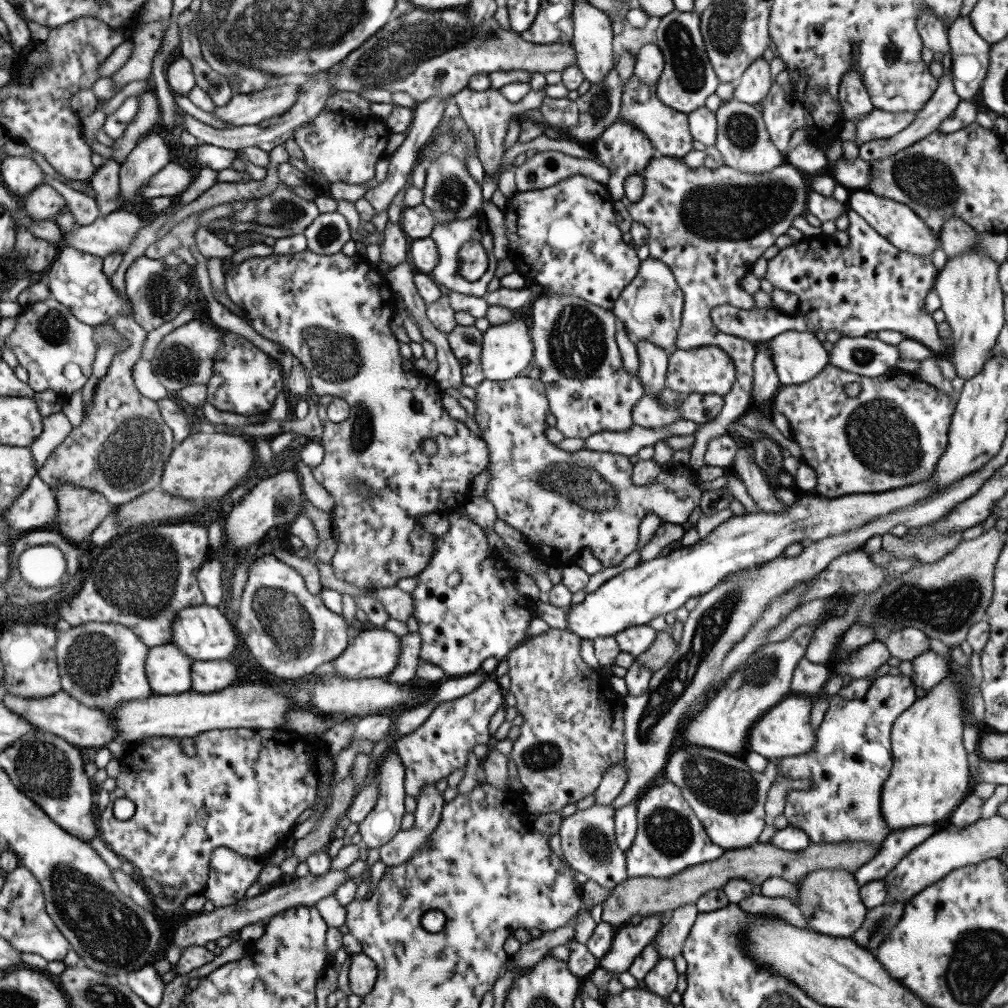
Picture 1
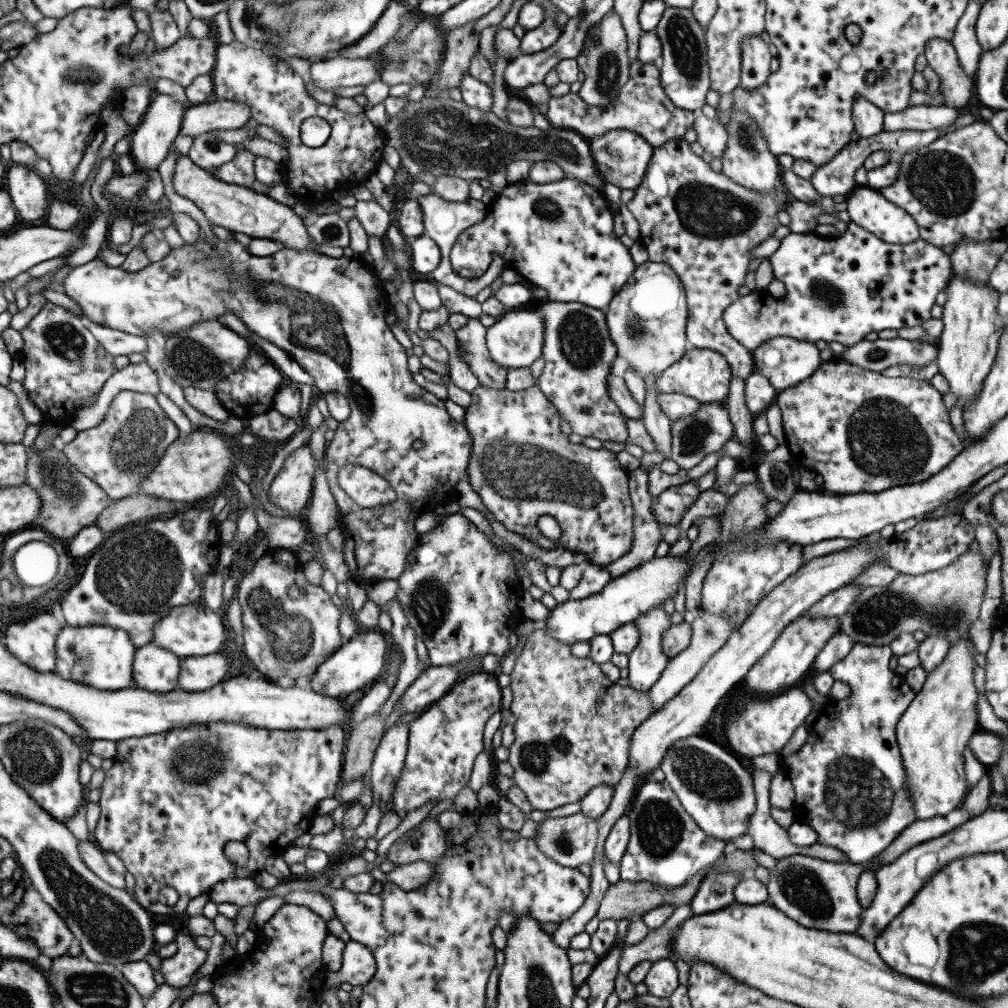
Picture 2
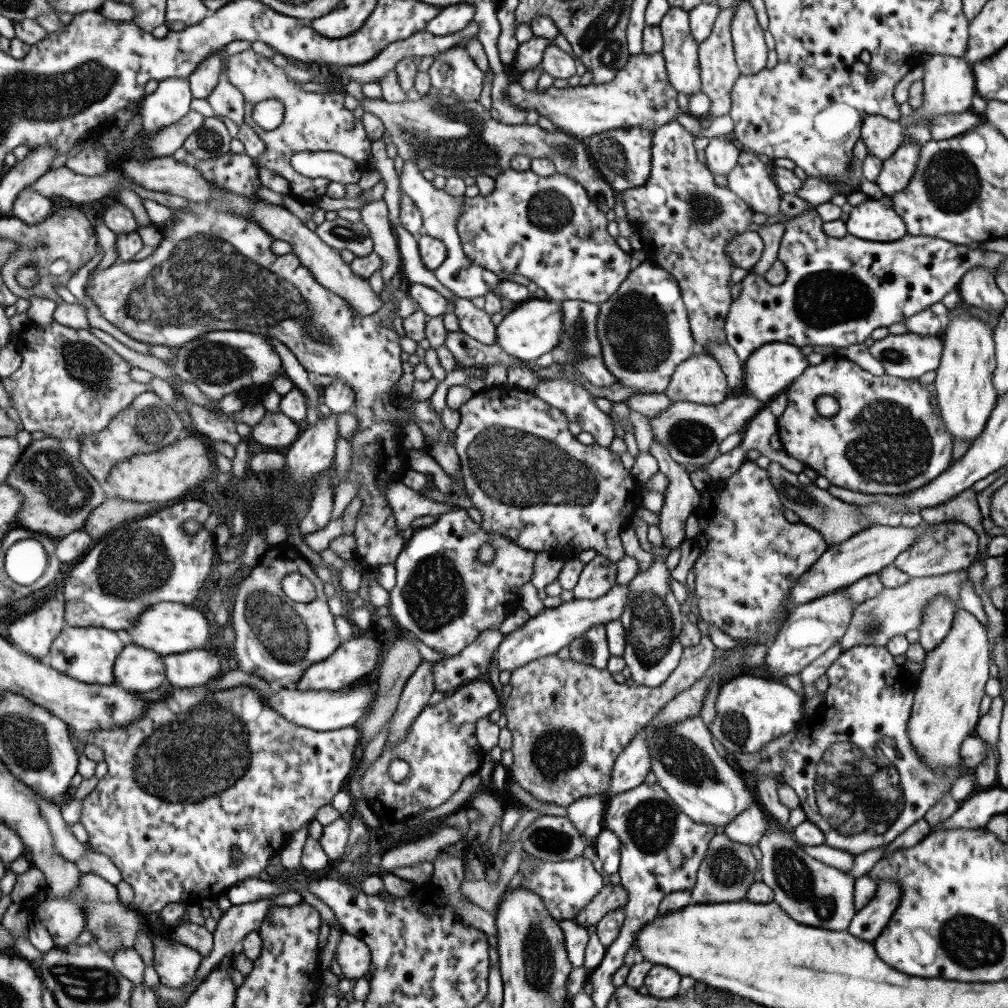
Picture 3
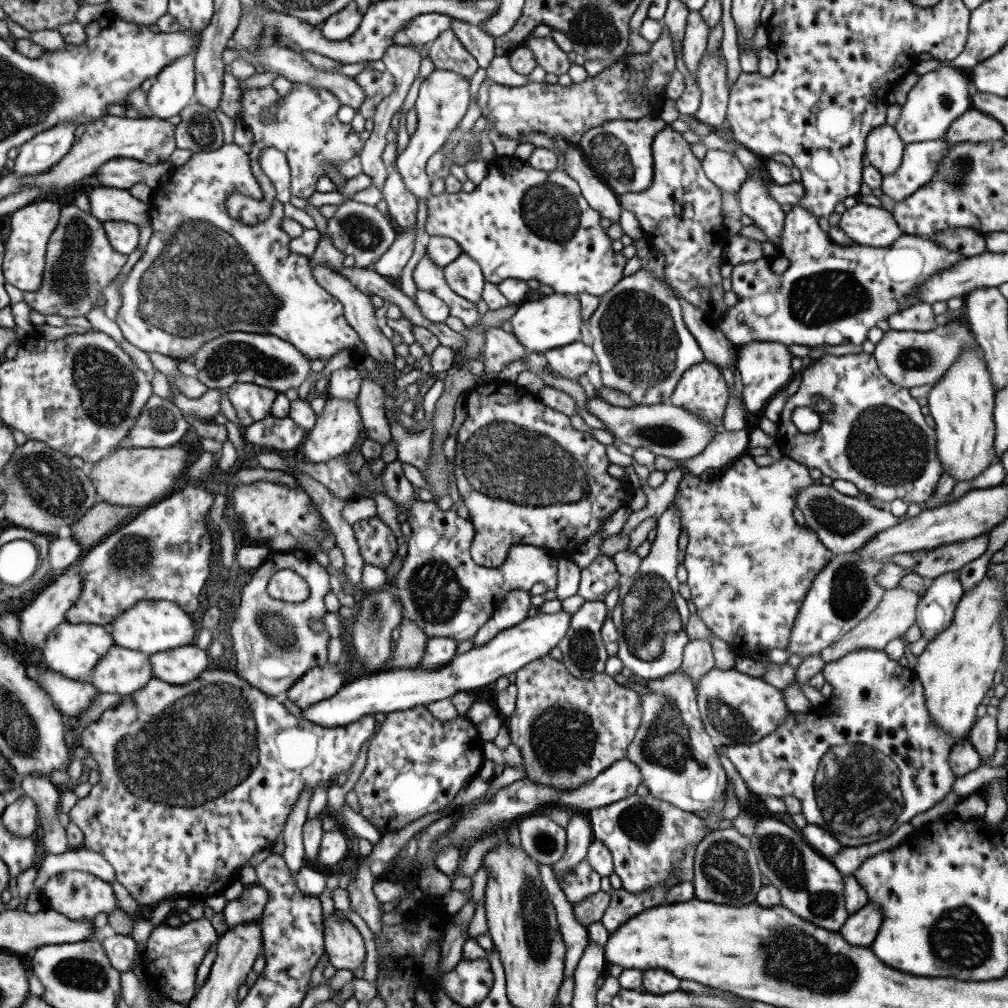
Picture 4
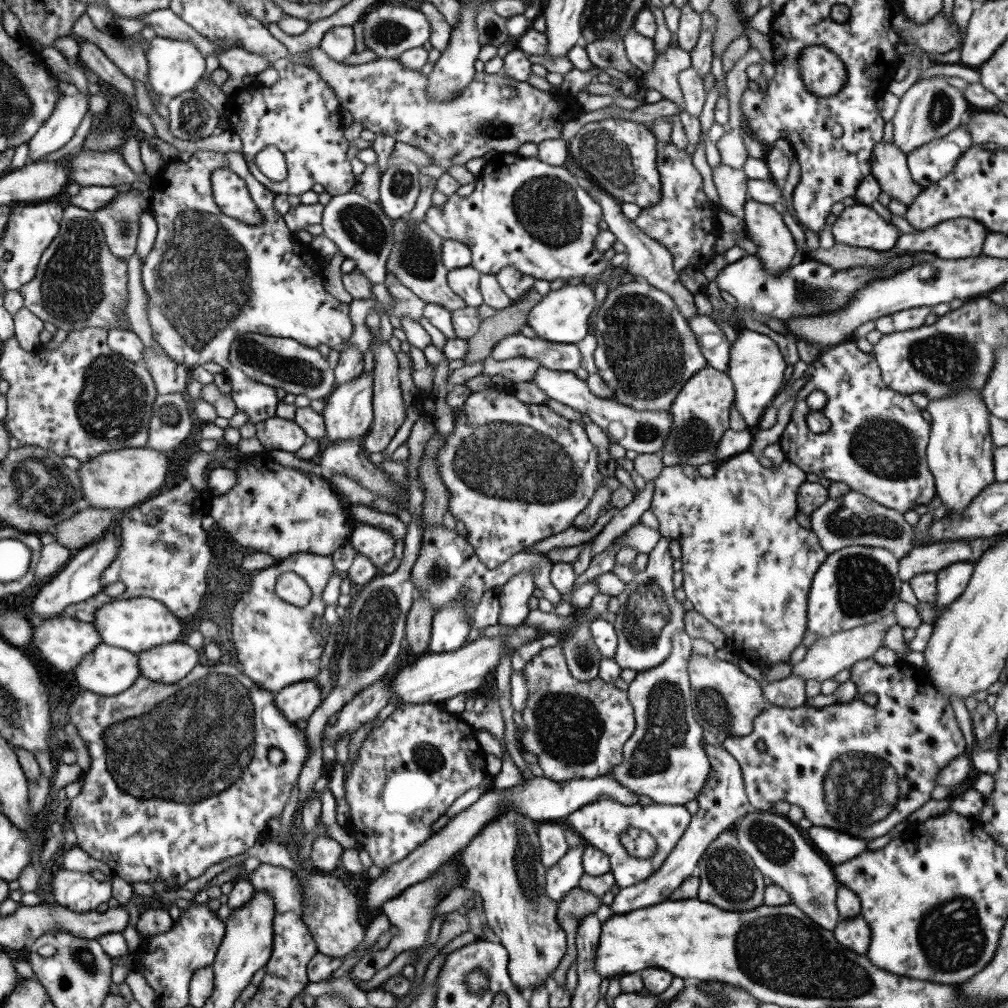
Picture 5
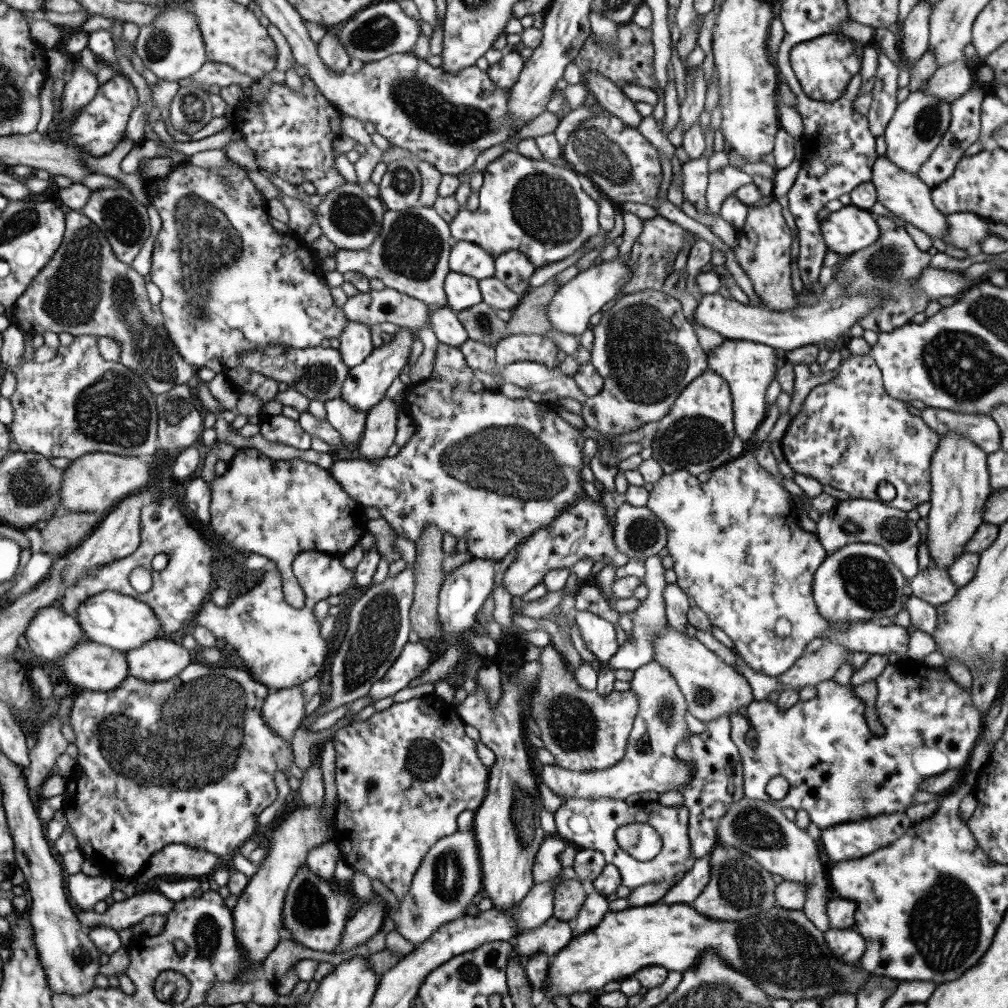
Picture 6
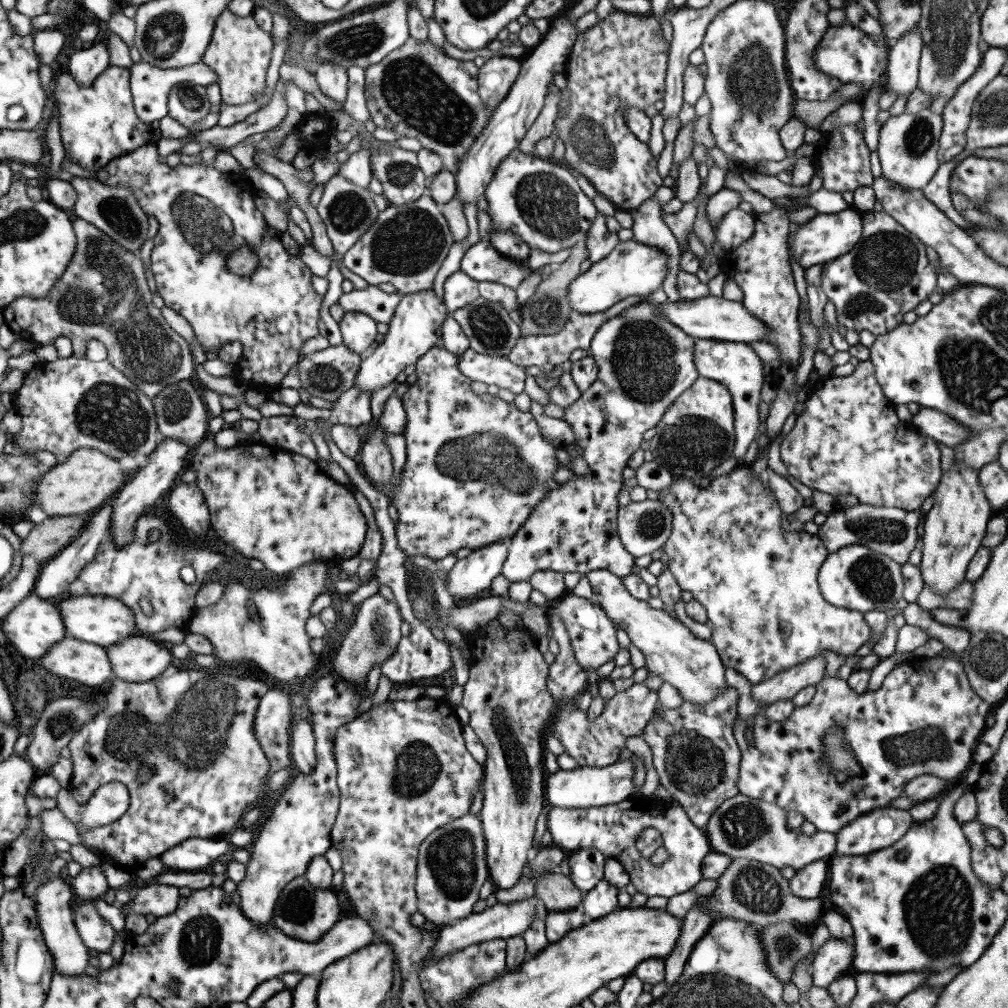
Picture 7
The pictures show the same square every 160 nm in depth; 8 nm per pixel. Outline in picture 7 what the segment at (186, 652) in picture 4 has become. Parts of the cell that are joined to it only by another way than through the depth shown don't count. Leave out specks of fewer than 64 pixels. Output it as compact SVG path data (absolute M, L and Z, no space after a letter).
M131 635L130 637L123 638L115 642L115 645L106 648L107 660L110 662L114 677L125 682L145 682L175 666L171 664L174 659L168 645L157 643L148 636Z

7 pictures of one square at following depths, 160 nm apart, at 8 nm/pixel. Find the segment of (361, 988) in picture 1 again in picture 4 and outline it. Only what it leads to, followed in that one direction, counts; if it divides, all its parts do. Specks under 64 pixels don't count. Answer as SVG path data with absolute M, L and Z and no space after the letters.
M336 911L322 916L324 952L328 962L336 969L352 972L363 965L363 939L347 919L340 919L336 915Z

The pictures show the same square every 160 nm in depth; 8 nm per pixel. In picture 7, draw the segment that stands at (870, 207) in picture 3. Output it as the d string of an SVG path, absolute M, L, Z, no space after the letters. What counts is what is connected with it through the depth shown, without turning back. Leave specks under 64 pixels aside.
M849 207L835 214L817 213L807 222L798 225L786 242L792 258L801 268L819 265L845 254L859 240L862 233L862 212Z

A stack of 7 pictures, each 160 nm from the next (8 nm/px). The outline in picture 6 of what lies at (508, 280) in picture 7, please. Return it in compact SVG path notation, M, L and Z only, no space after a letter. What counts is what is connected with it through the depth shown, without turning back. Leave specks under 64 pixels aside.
M467 241L451 243L448 256L451 272L466 274L481 280L494 276L494 258L486 250Z

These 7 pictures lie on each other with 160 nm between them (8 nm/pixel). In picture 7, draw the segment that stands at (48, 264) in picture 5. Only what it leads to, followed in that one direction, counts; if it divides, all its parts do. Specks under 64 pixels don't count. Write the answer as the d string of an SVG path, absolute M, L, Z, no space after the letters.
M81 218L72 222L76 245L73 256L63 271L61 278L43 298L33 299L20 297L2 310L4 324L11 332L16 333L17 339L32 341L37 346L52 344L55 338L65 336L72 344L72 355L75 358L84 356L85 343L97 340L106 348L106 360L135 383L141 392L150 400L162 388L173 382L189 380L194 376L192 356L185 340L173 331L160 310L152 306L152 293L145 282L143 263L138 254L123 248L111 240L104 232Z

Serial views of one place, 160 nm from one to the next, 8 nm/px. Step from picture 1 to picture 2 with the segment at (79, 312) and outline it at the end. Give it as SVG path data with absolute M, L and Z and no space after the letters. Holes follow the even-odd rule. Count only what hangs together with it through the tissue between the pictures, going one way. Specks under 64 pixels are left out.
M202 233L198 241L181 241L178 247L171 247L160 261L132 273L121 267L109 267L95 258L71 268L63 279L64 293L81 310L85 319L95 324L140 337L150 330L158 330L166 336L198 322L221 320L221 314L231 310L259 338L289 352L291 358L314 378L315 394L337 391L344 395L350 413L342 424L337 425L333 439L326 443L322 458L328 489L340 512L338 525L344 539L341 548L343 562L349 577L365 584L395 580L403 574L407 557L415 550L419 538L414 530L416 518L408 502L425 502L432 507L455 503L457 494L453 486L458 480L466 480L471 437L462 423L455 422L447 414L443 401L417 385L408 373L405 349L395 340L382 312L385 303L382 281L372 269L363 269L354 258L343 255L328 257L313 250L283 248L275 255L253 256L245 244L234 238L218 239L213 244ZM415 440L421 440L423 446L413 449L411 444ZM346 464L363 466L378 474L395 491L395 500L377 508L359 507L337 484L338 470Z

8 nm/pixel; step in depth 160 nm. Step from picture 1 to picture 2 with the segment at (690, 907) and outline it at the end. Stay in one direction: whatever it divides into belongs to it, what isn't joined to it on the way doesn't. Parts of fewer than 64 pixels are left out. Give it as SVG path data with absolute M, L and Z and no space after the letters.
M687 903L679 905L659 928L649 931L639 943L627 944L618 960L619 974L627 974L641 961L652 963L663 959L673 960L674 956L670 951L672 932L691 914Z

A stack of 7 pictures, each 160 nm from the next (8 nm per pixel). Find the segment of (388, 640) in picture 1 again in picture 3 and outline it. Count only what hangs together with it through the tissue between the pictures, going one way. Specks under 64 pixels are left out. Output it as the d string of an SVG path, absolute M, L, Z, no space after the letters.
M354 635L351 640L347 640L347 642L337 647L325 660L307 667L303 671L301 678L296 682L296 689L301 691L340 691L342 688L357 684L367 678L373 668L376 668L375 664L377 664L379 649L379 636L373 639L365 636L356 637Z

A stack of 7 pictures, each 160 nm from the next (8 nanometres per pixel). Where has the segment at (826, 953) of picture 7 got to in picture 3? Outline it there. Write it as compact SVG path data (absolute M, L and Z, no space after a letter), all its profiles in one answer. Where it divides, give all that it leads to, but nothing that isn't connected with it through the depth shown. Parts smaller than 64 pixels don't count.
M890 878L880 880L873 898L863 908L855 911L846 931L865 942L872 943L885 928L891 913L897 908L900 888Z

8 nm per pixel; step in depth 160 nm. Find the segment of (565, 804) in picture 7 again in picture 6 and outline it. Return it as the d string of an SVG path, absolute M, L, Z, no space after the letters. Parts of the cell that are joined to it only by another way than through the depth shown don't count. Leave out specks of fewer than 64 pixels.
M643 665L632 671L630 689L636 694L638 711L629 731L626 747L621 759L603 770L577 772L561 769L555 765L543 765L539 781L556 796L572 798L615 798L624 800L628 796L653 791L661 794L680 790L691 782L695 772L693 762L675 758L674 746L686 741L689 731L683 719L686 702L675 679L662 666Z

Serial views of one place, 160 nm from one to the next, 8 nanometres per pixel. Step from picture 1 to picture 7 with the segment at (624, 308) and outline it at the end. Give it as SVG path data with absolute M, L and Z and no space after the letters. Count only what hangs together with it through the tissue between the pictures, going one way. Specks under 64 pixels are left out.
M641 302L641 304L635 304L631 307L625 308L620 314L615 315L613 318L608 318L599 328L595 331L593 338L589 345L589 352L591 352L591 358L595 361L597 367L596 379L589 385L587 390L580 393L579 398L573 402L572 405L564 408L564 414L562 419L570 426L574 439L571 444L576 444L582 448L580 456L585 460L585 464L589 467L589 474L575 475L575 478L571 478L563 483L559 483L554 489L546 492L546 497L543 498L539 506L533 508L529 518L523 522L523 526L519 526L519 530L515 532L515 536L509 539L509 545L507 548L506 560L503 562L502 570L500 574L509 582L529 582L531 574L541 571L559 572L561 574L567 572L576 572L579 575L589 573L591 570L607 570L614 576L623 578L631 573L631 567L634 565L635 558L628 554L621 546L621 542L616 534L616 515L618 512L618 491L622 486L621 470L625 468L627 459L637 448L639 448L639 442L643 440L643 432L653 428L660 418L663 416L667 407L684 391L687 390L697 380L698 374L694 367L693 349L694 338L687 336L682 330L679 330L676 326L673 326L668 320L665 320L659 309L661 304L654 306L650 302Z

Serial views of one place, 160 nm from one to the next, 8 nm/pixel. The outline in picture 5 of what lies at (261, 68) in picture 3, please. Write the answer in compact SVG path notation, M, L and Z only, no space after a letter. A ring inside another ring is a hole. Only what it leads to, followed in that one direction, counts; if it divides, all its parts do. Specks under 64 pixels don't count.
M281 58L272 65L279 72L275 84L268 88L257 90L243 88L237 92L226 105L226 120L229 128L242 142L242 156L247 164L249 173L255 177L267 190L273 194L293 194L299 196L309 191L313 184L321 184L327 194L335 196L352 190L356 177L351 173L350 162L346 153L349 141L343 136L343 124L340 118L339 102L333 95L331 87L317 77L317 73L310 68L297 65L295 62ZM265 146L275 146L283 154L287 175L283 180L272 181L261 174L254 164L255 155Z

